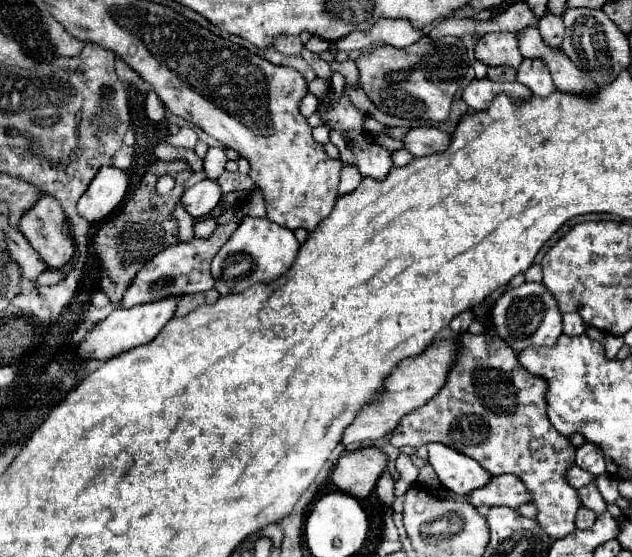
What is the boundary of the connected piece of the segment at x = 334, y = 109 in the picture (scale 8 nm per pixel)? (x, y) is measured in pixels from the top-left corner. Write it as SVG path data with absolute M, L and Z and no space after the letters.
M326 97L324 101L320 101L320 107L324 107L324 123L332 131L330 133L330 141L340 149L342 161L358 165L358 169L360 169L360 173L364 177L384 179L388 175L388 171L392 169L390 151L382 149L370 135L364 133L364 129L362 129L364 115L356 107L352 107L348 97L342 97L340 101L332 101L332 97Z

